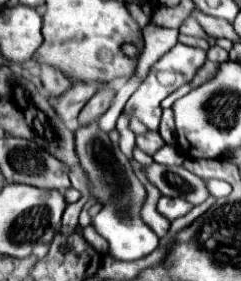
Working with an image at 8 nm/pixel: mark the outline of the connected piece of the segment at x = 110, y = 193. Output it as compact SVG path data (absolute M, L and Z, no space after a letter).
M95 120L75 130L75 150L83 172L87 174L89 200L101 204L101 210L91 218L91 224L109 242L109 256L121 262L131 262L157 250L159 236L141 218L147 190L137 178L131 160L121 152L119 144L111 142L109 134L99 130L99 122Z

